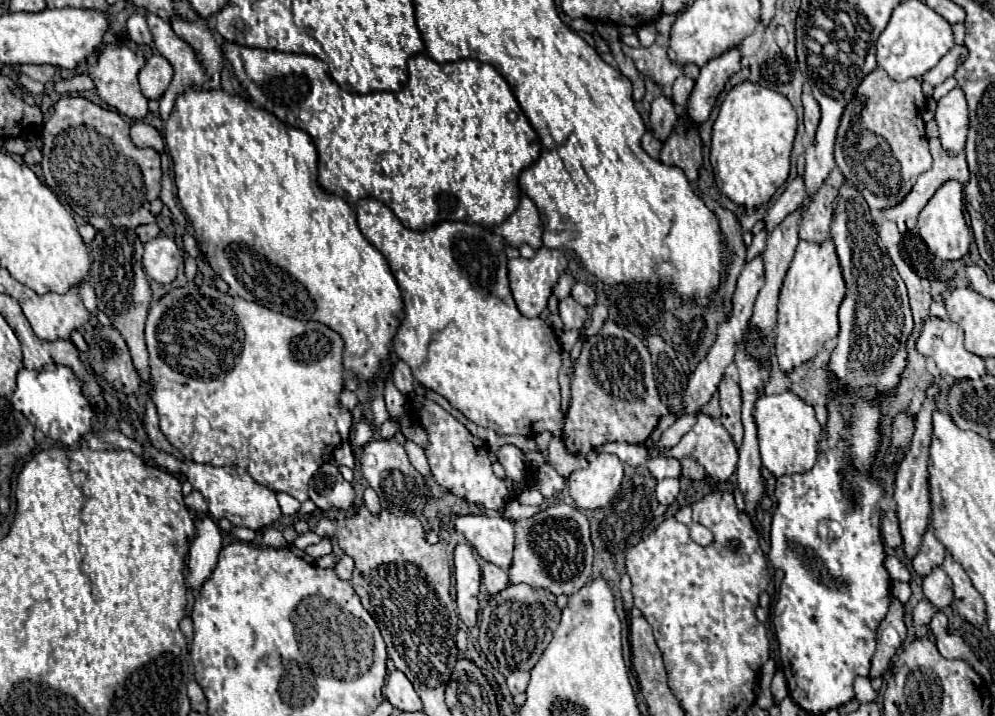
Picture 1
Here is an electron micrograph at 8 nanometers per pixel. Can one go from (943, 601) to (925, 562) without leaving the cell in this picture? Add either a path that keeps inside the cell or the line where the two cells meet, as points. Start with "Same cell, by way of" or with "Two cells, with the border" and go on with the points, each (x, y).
Two cells, with the border (920, 580), (922, 578), (928, 577), (933, 572), (933, 569), (936, 569), (937, 567), (941, 566)

